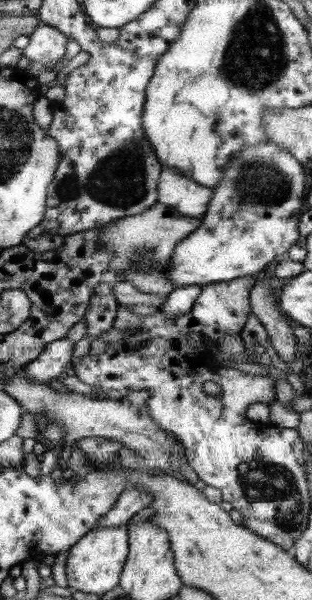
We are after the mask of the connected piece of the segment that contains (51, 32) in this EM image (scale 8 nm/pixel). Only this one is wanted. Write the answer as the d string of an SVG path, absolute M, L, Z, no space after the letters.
M39 21L37 29L28 37L29 44L22 49L23 56L27 56L30 61L41 63L46 67L52 67L65 54L65 45L68 38L63 34Z

